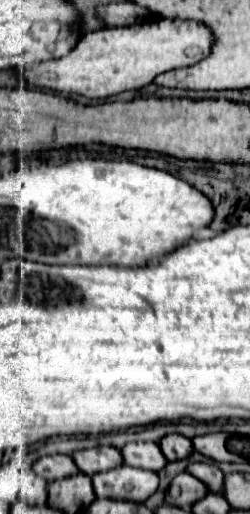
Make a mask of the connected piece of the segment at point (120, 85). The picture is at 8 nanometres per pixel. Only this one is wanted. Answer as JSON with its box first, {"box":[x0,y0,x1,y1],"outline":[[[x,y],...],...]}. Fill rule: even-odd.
{"box":[18,18,212,100],"outline":[[[156,18],[134,26],[86,32],[80,36],[80,44],[76,50],[22,68],[18,70],[18,78],[26,80],[30,88],[38,86],[62,94],[82,96],[88,100],[100,100],[126,90],[138,90],[150,84],[154,76],[162,72],[196,64],[198,60],[208,56],[210,44],[212,34],[204,24],[198,24],[194,20]]]}

